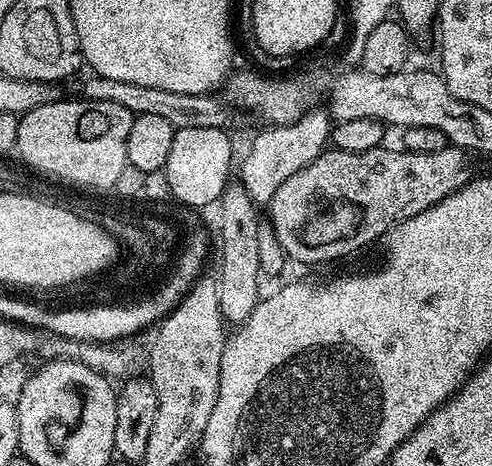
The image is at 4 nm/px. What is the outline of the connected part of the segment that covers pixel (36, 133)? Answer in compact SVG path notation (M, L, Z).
M62 97L55 103L39 105L35 109L25 112L20 116L17 124L17 145L16 154L21 154L21 159L29 167L34 167L37 171L42 171L45 175L54 175L57 179L66 179L69 183L79 183L85 187L107 187L113 189L119 178L119 173L123 172L123 167L127 164L127 133L131 133L134 114L123 107L123 105L113 104L111 101L91 100L84 97L78 99L68 99Z

